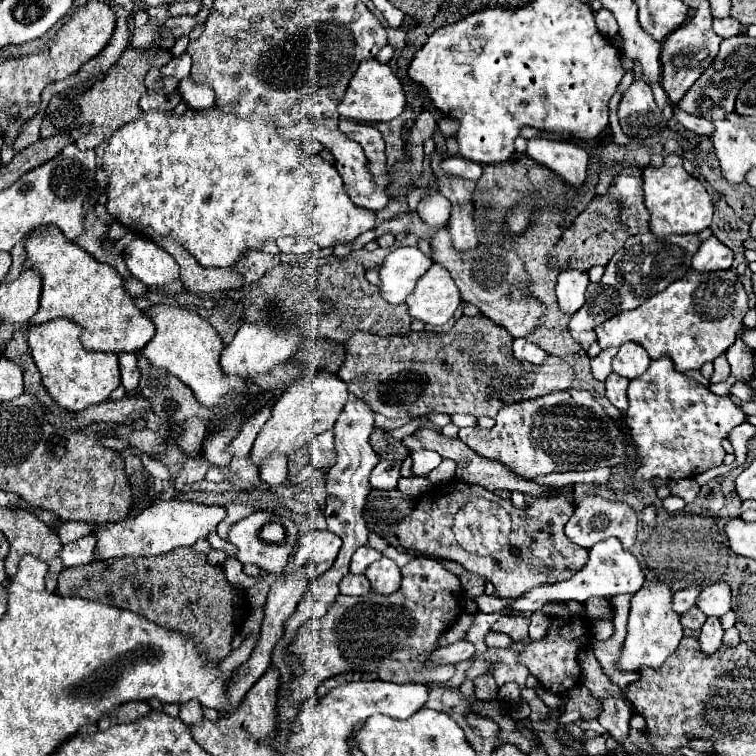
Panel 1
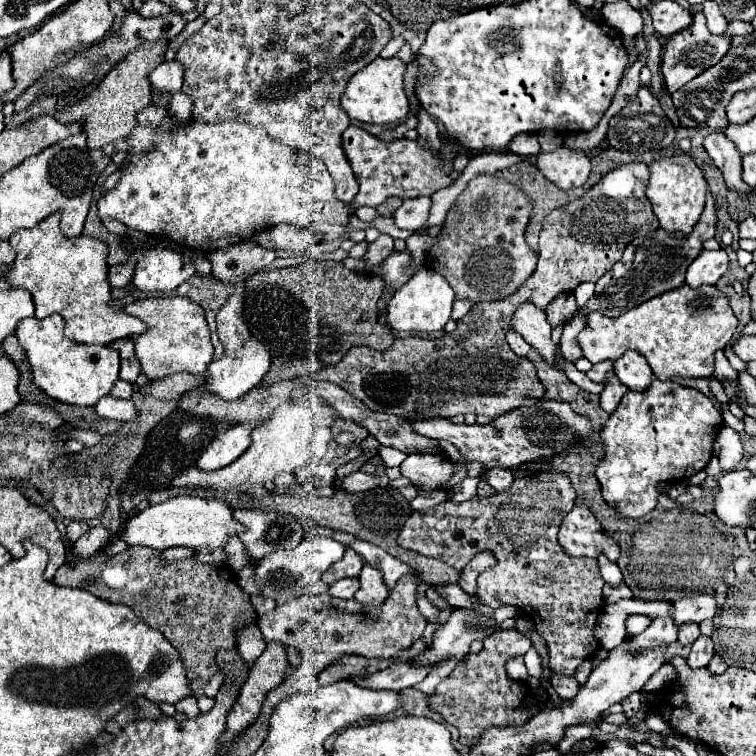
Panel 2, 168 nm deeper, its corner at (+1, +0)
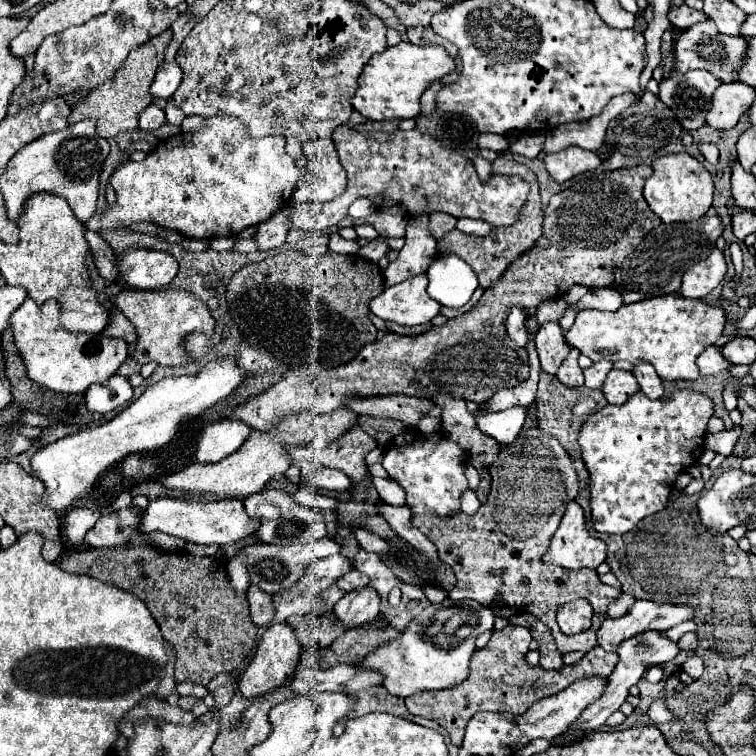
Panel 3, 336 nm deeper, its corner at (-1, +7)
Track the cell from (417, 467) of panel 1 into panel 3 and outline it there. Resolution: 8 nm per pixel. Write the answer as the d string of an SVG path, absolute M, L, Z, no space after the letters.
M405 429L387 447L385 459L383 459L381 465L387 469L389 477L393 481L397 481L407 491L407 505L411 507L413 513L431 513L431 511L435 511L437 515L451 515L451 513L457 513L459 511L461 493L463 493L463 489L467 489L467 479L463 475L463 465L467 463L467 459L469 459L467 451L463 451L447 435L441 435L441 433L427 435L427 433L419 431L419 429Z

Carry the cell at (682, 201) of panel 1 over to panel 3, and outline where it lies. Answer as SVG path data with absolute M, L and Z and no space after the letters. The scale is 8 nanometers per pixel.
M689 153L663 155L653 163L653 175L645 181L643 197L663 223L695 221L707 213L713 199L713 179L709 171Z

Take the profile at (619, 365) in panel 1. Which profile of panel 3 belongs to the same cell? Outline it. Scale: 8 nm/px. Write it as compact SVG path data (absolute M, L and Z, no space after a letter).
M643 361L635 363L633 365L633 375L635 375L641 391L649 399L661 399L663 397L663 381L659 379L659 375L651 367L651 363L643 363Z

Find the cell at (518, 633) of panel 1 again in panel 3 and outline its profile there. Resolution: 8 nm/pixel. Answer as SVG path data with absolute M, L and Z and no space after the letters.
M507 625L501 631L493 631L489 643L481 651L475 651L473 653L471 663L469 663L469 677L463 683L457 683L455 687L449 687L445 691L421 691L421 693L415 693L415 695L411 695L411 697L405 699L405 705L407 705L409 713L423 715L423 717L429 717L429 719L437 721L441 727L445 727L449 731L451 743L459 745L459 743L463 743L465 727L467 727L469 719L475 713L479 713L479 711L507 711L507 713L515 713L515 715L525 713L539 699L549 697L549 695L553 695L557 691L563 691L567 685L571 685L573 681L577 681L579 675L585 675L585 677L591 677L591 675L607 677L607 675L611 675L611 671L615 669L615 663L617 663L617 655L615 653L603 651L597 645L597 647L591 649L591 653L585 653L585 657L579 663L565 665L559 673L555 673L555 671L545 671L541 667L529 667L527 661L525 661L525 653L527 651L529 651L529 629L519 627L519 625Z

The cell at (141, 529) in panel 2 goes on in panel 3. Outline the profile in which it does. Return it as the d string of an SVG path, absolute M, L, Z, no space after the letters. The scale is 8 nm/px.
M161 497L161 499L149 501L147 509L143 511L143 519L141 519L141 531L143 533L163 531L167 535L181 537L185 541L199 543L199 545L231 545L231 543L255 533L257 525L259 525L259 521L249 519L243 503L237 499L201 503L201 501Z

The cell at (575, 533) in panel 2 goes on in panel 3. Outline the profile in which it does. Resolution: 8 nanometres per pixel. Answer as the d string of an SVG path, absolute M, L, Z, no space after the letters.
M569 503L561 519L559 529L551 539L549 553L543 561L579 569L579 567L599 567L607 557L607 545L601 539L595 539L587 531L587 519L579 503Z

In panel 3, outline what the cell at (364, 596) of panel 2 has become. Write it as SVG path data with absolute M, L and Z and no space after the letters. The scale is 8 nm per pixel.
M369 585L359 591L345 593L345 597L335 603L333 611L343 625L355 627L373 621L379 615L379 605L381 605L379 593L373 589L373 585Z

